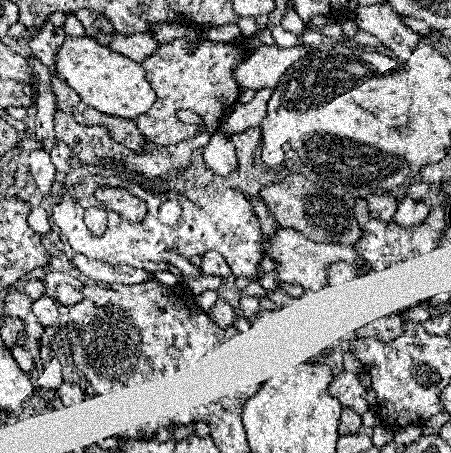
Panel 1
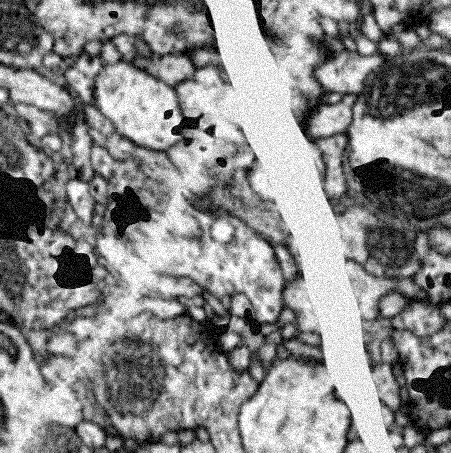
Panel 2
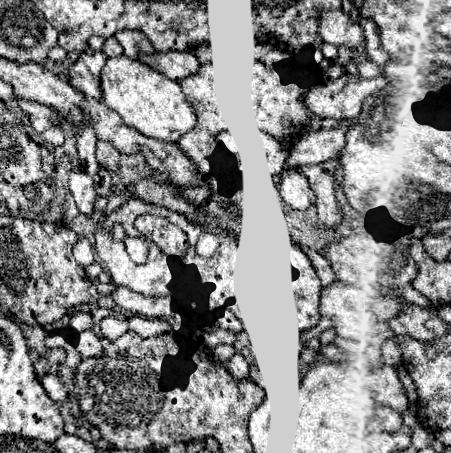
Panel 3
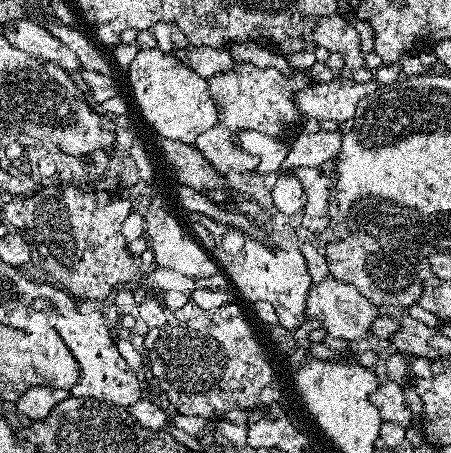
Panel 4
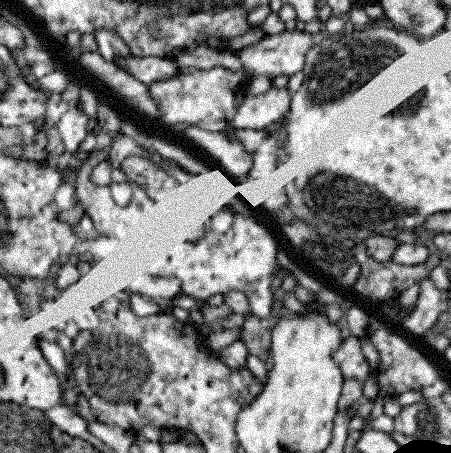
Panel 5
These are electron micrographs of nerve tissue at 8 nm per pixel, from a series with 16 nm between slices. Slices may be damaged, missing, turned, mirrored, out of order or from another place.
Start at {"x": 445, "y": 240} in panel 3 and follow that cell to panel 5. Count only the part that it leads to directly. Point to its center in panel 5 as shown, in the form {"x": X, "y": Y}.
{"x": 380, "y": 248}

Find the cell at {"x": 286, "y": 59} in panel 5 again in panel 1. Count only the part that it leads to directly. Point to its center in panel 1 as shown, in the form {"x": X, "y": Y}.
{"x": 262, "y": 70}

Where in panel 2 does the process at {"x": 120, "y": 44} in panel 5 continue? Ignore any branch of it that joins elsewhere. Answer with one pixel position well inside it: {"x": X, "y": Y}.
{"x": 131, "y": 46}

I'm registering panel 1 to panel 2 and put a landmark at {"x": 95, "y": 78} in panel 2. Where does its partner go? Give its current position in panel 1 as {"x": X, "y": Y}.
{"x": 59, "y": 50}

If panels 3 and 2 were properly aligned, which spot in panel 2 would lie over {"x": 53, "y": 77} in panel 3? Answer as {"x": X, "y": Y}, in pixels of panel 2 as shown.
{"x": 50, "y": 83}

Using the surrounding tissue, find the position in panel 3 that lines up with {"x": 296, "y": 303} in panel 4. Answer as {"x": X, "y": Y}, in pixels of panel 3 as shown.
{"x": 309, "y": 303}

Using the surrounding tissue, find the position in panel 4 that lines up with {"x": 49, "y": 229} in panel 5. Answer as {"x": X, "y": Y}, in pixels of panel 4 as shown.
{"x": 111, "y": 258}

